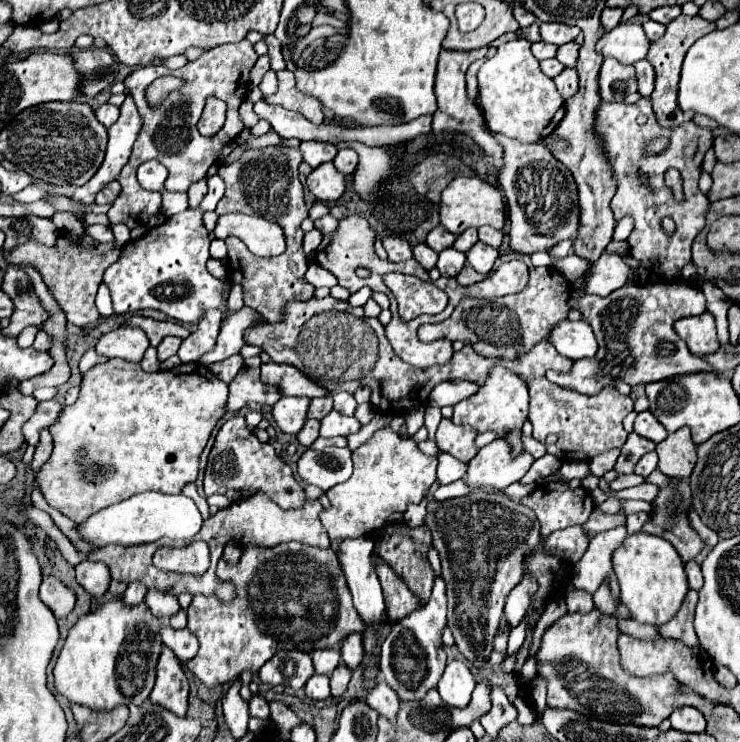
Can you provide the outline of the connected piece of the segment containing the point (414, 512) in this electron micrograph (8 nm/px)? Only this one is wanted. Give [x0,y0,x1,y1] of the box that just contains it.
[404,490,428,527]

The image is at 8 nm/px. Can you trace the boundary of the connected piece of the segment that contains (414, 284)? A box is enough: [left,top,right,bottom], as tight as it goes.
[384,273,446,321]

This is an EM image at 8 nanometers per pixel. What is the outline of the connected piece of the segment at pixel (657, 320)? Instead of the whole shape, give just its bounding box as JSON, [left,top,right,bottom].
[548,283,722,395]

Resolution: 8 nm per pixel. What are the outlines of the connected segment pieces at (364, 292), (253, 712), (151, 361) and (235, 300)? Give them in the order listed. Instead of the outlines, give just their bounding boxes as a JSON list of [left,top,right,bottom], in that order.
[[346,287,372,307],[248,697,268,719],[138,347,160,371],[228,285,244,313]]

